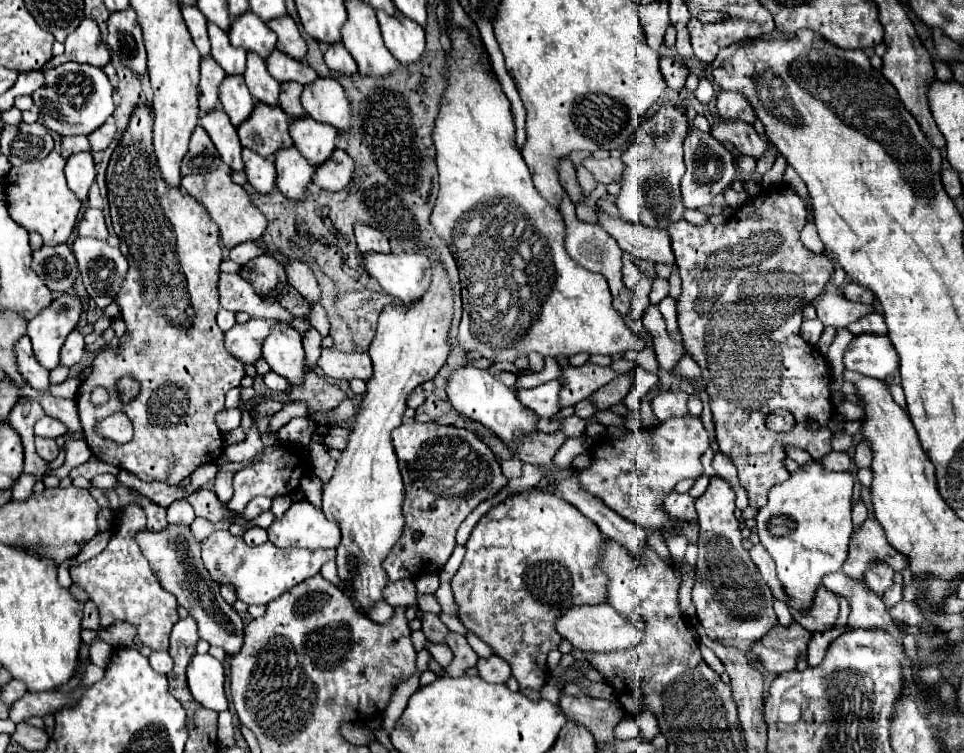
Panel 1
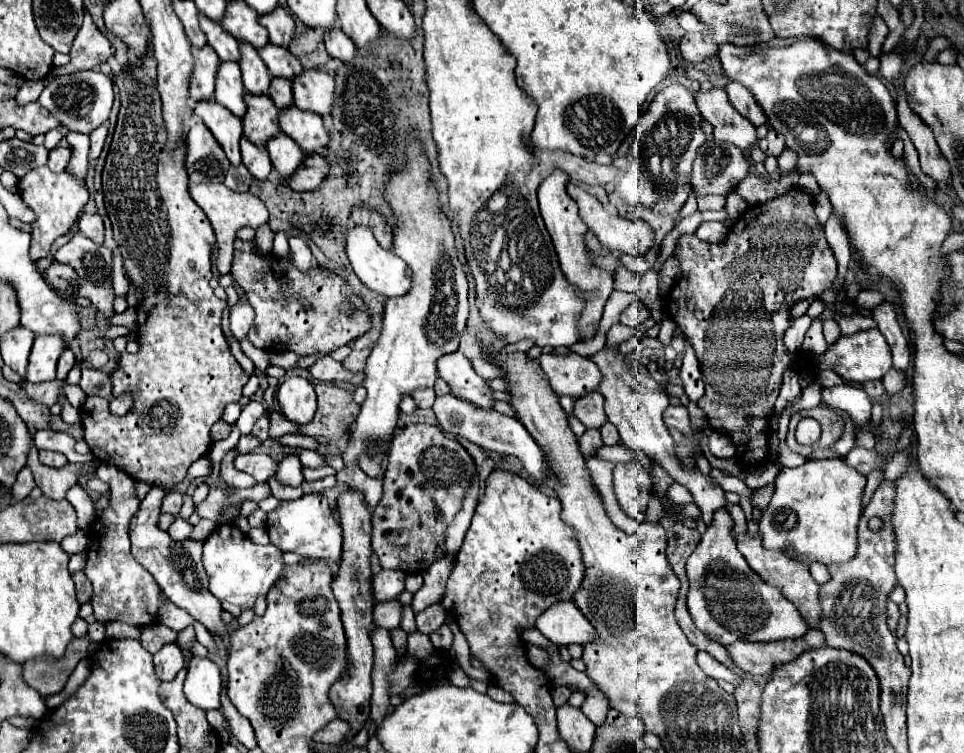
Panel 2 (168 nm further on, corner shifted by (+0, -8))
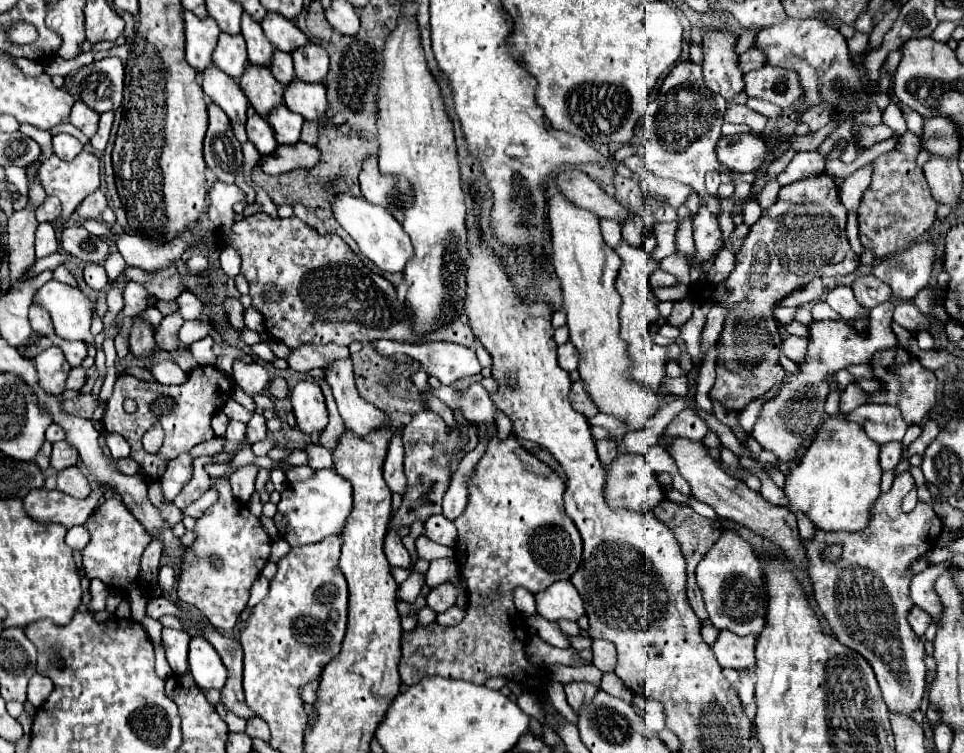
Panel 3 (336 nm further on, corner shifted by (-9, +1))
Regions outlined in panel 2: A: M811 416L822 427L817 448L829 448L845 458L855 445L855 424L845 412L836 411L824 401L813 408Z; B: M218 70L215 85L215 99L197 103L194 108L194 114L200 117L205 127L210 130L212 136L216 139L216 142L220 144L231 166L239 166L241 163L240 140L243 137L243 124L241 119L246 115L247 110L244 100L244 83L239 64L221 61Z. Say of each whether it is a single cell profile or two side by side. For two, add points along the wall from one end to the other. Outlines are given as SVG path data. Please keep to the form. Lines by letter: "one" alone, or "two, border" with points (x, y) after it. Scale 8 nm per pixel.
A: two, border (839, 411), (838, 414), (843, 422), (843, 428), (831, 448)
B: two, border (214, 101), (229, 109), (240, 119)

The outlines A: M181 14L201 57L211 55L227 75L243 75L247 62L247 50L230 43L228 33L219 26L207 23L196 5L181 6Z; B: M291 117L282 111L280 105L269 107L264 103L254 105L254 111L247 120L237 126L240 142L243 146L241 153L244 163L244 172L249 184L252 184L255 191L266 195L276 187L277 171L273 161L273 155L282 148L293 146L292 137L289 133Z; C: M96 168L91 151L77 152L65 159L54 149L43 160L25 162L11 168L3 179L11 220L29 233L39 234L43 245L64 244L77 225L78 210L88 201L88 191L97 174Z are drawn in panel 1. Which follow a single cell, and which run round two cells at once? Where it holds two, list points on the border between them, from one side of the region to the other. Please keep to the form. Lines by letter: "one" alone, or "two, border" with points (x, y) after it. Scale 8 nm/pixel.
A: two, border (207, 23), (206, 30), (211, 54)
B: two, border (243, 148), (249, 147), (259, 155), (272, 159)
C: two, border (66, 159), (63, 172), (67, 186), (83, 202)

